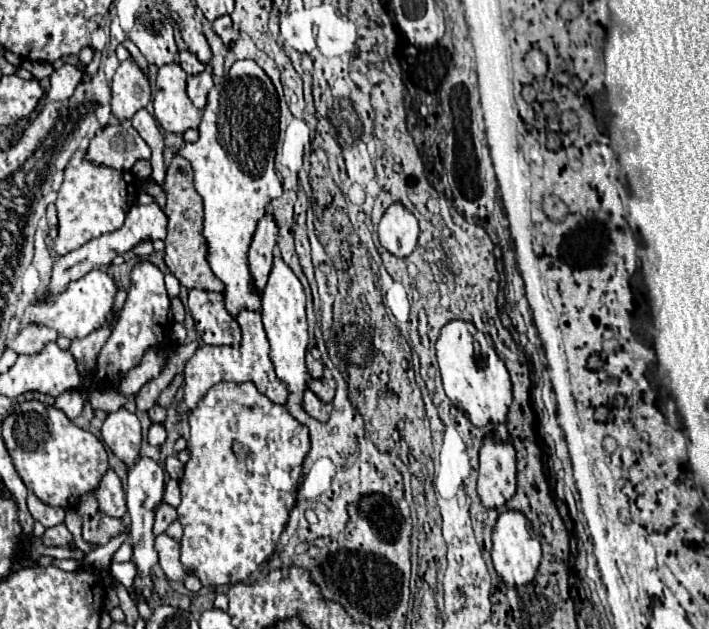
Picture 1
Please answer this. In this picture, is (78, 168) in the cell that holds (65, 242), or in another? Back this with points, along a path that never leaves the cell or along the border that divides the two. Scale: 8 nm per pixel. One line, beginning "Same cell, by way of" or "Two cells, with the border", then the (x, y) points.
Same cell, by way of (63, 209), (70, 204)

